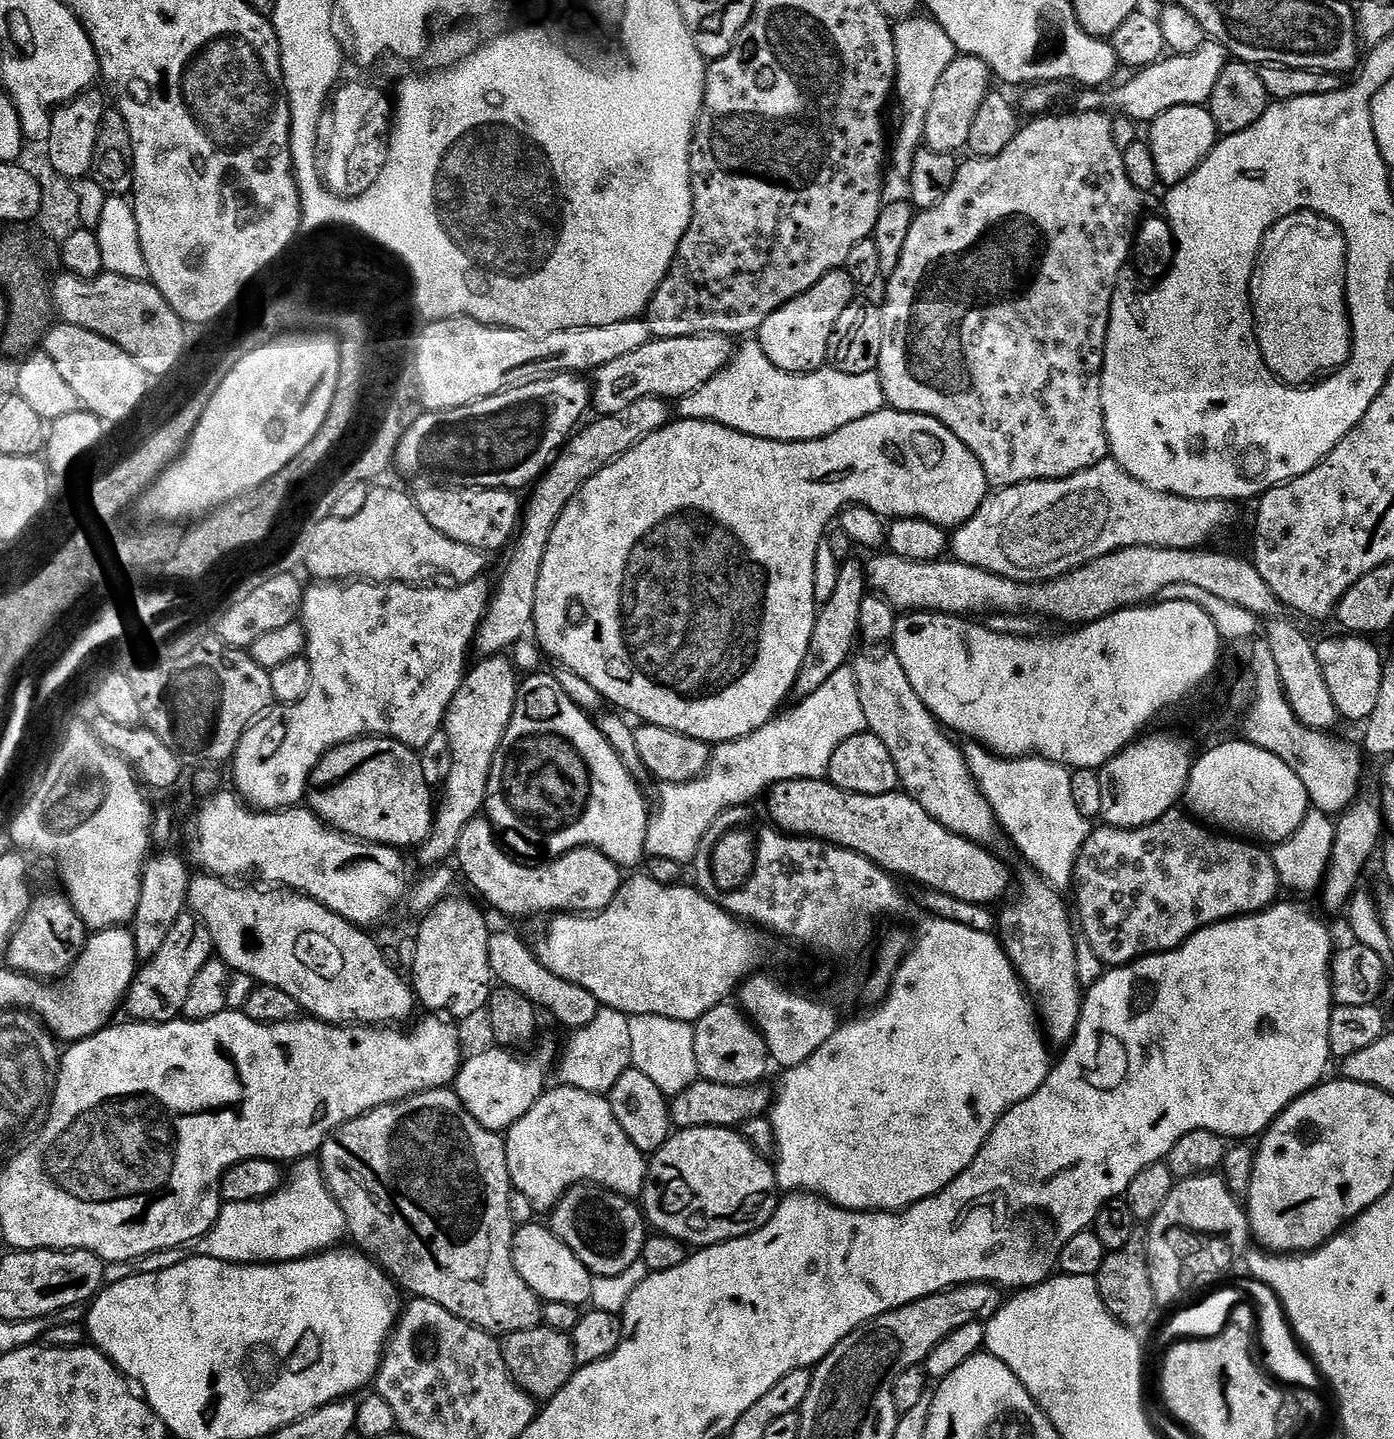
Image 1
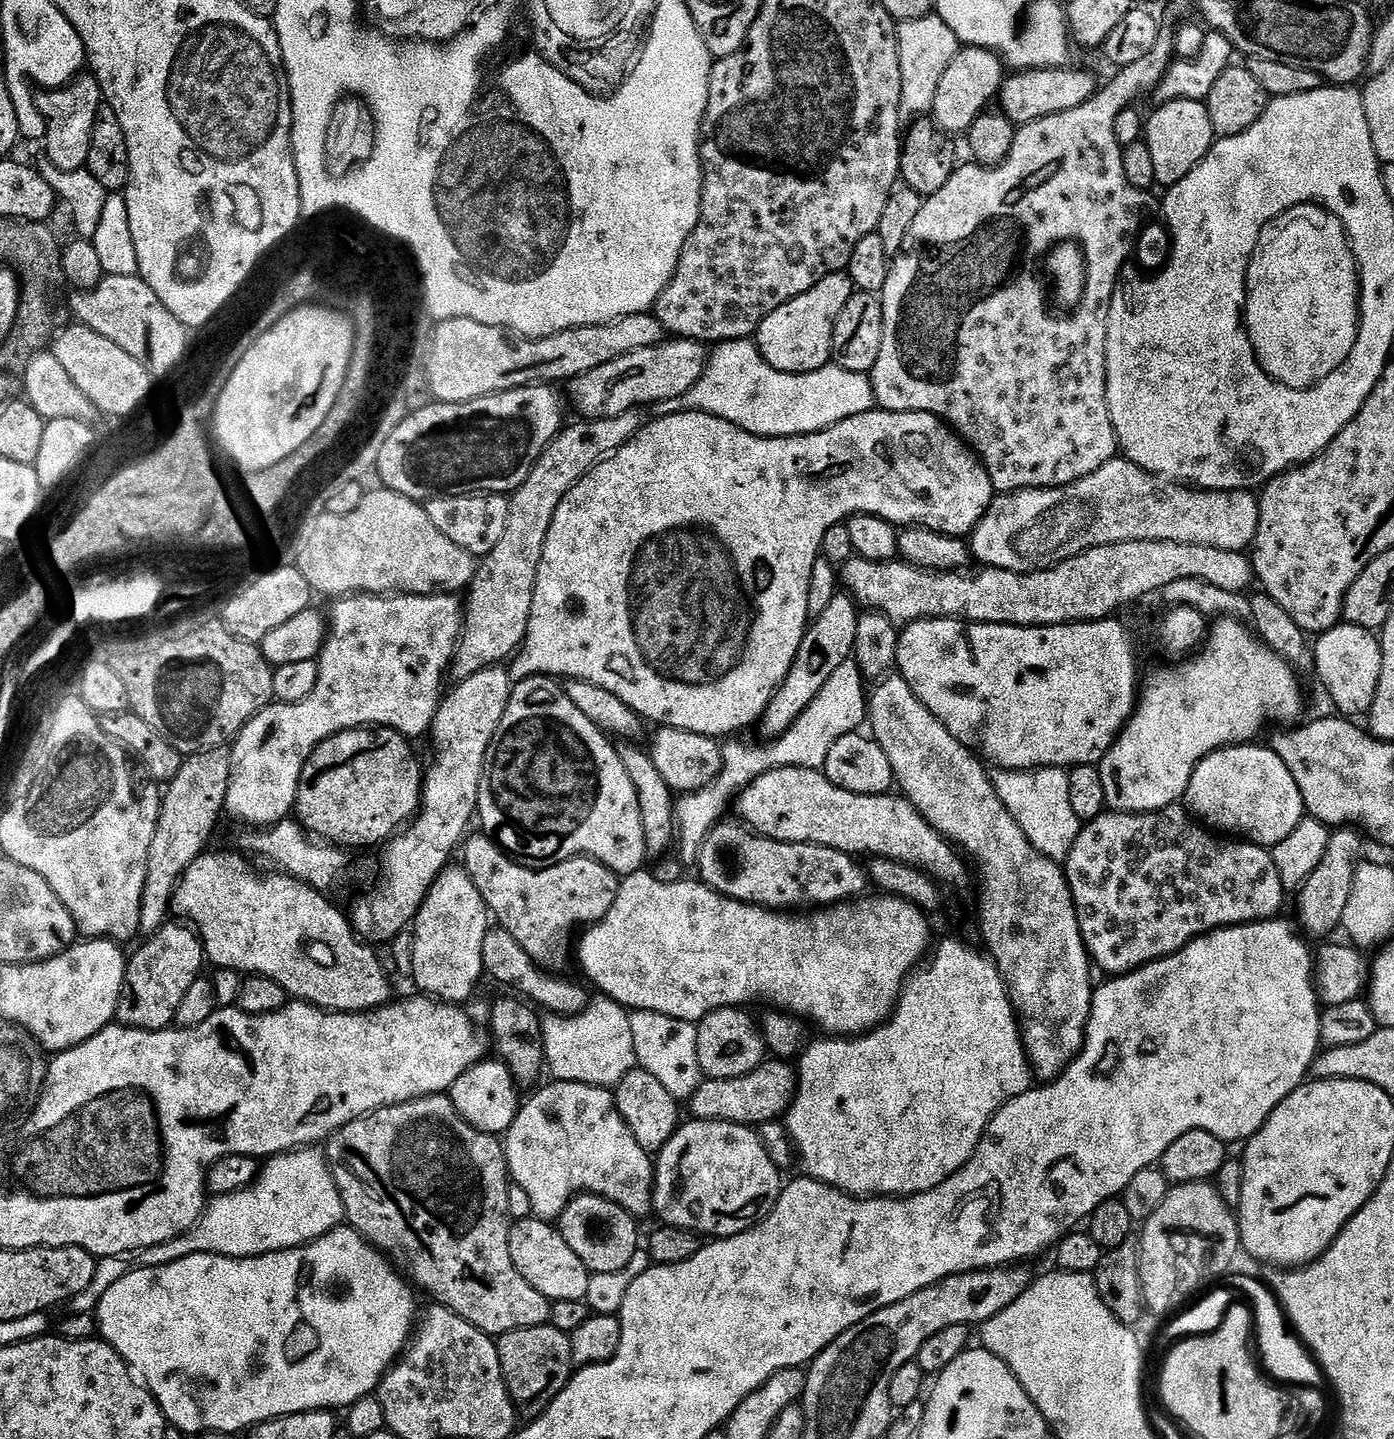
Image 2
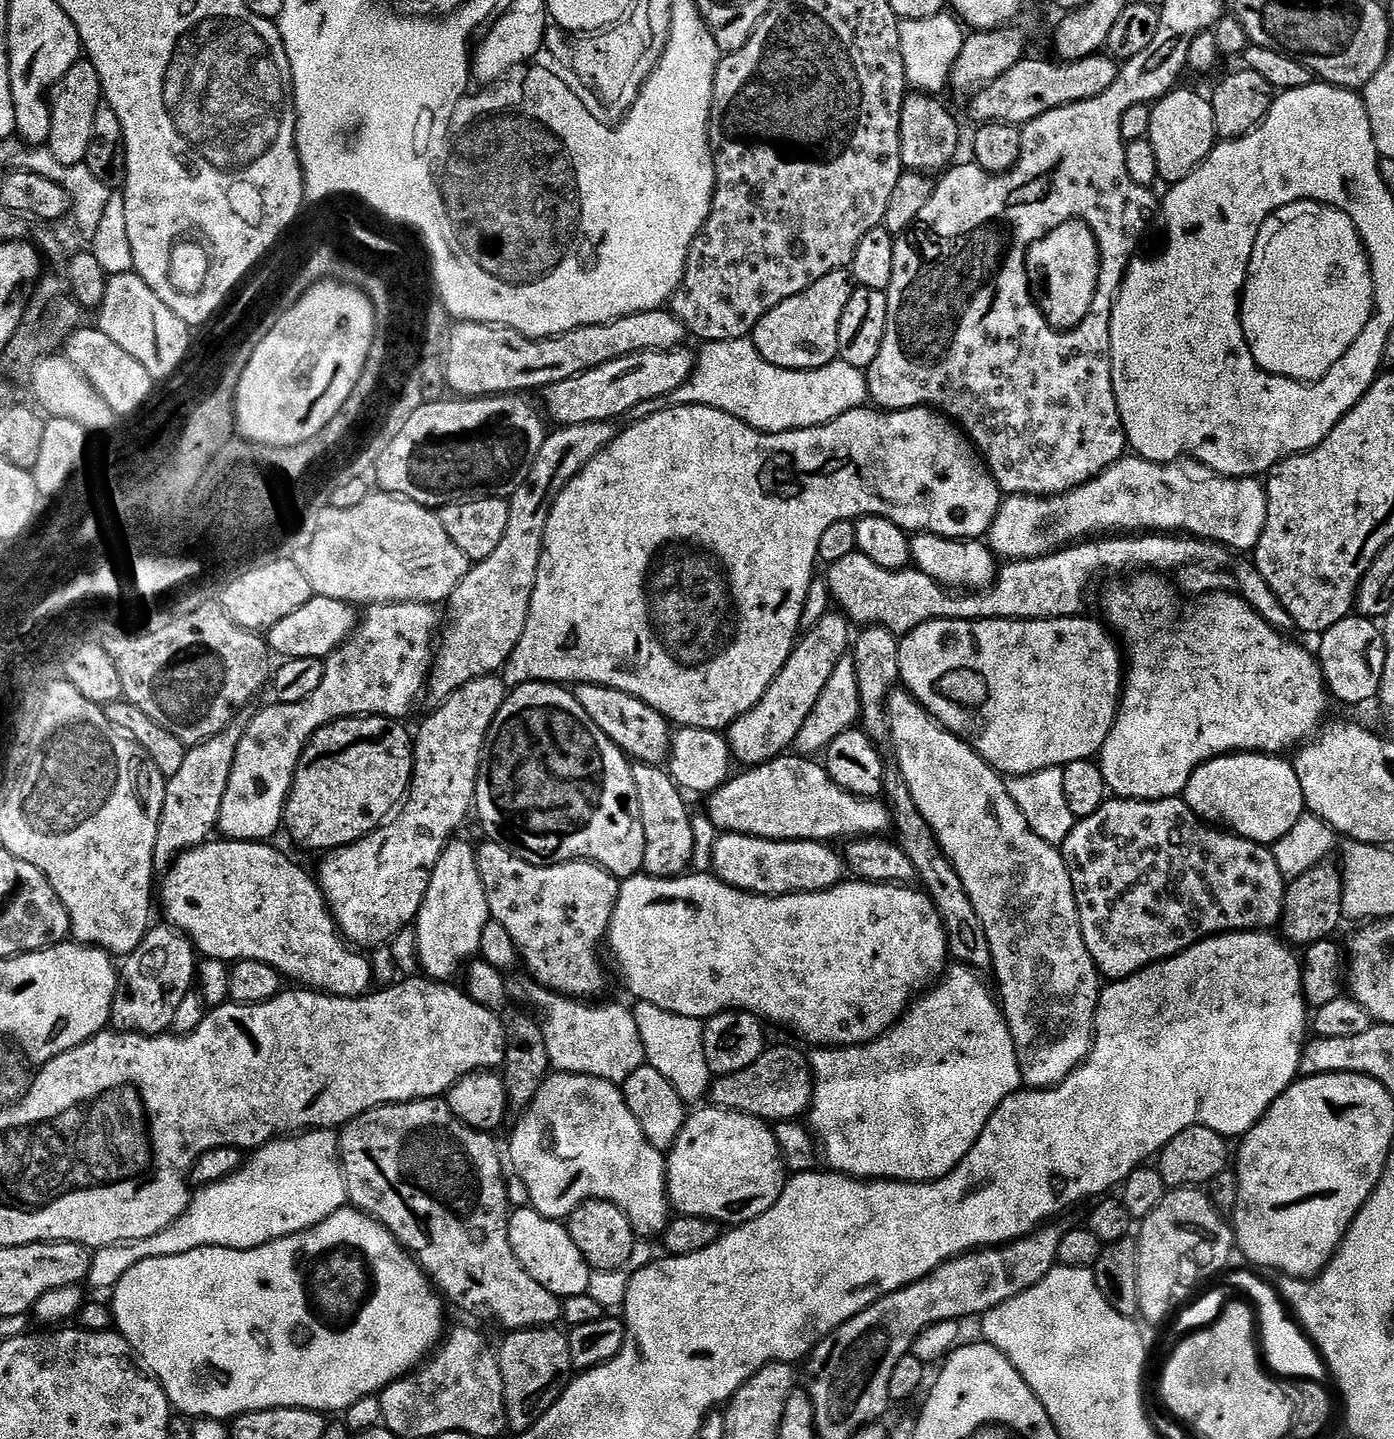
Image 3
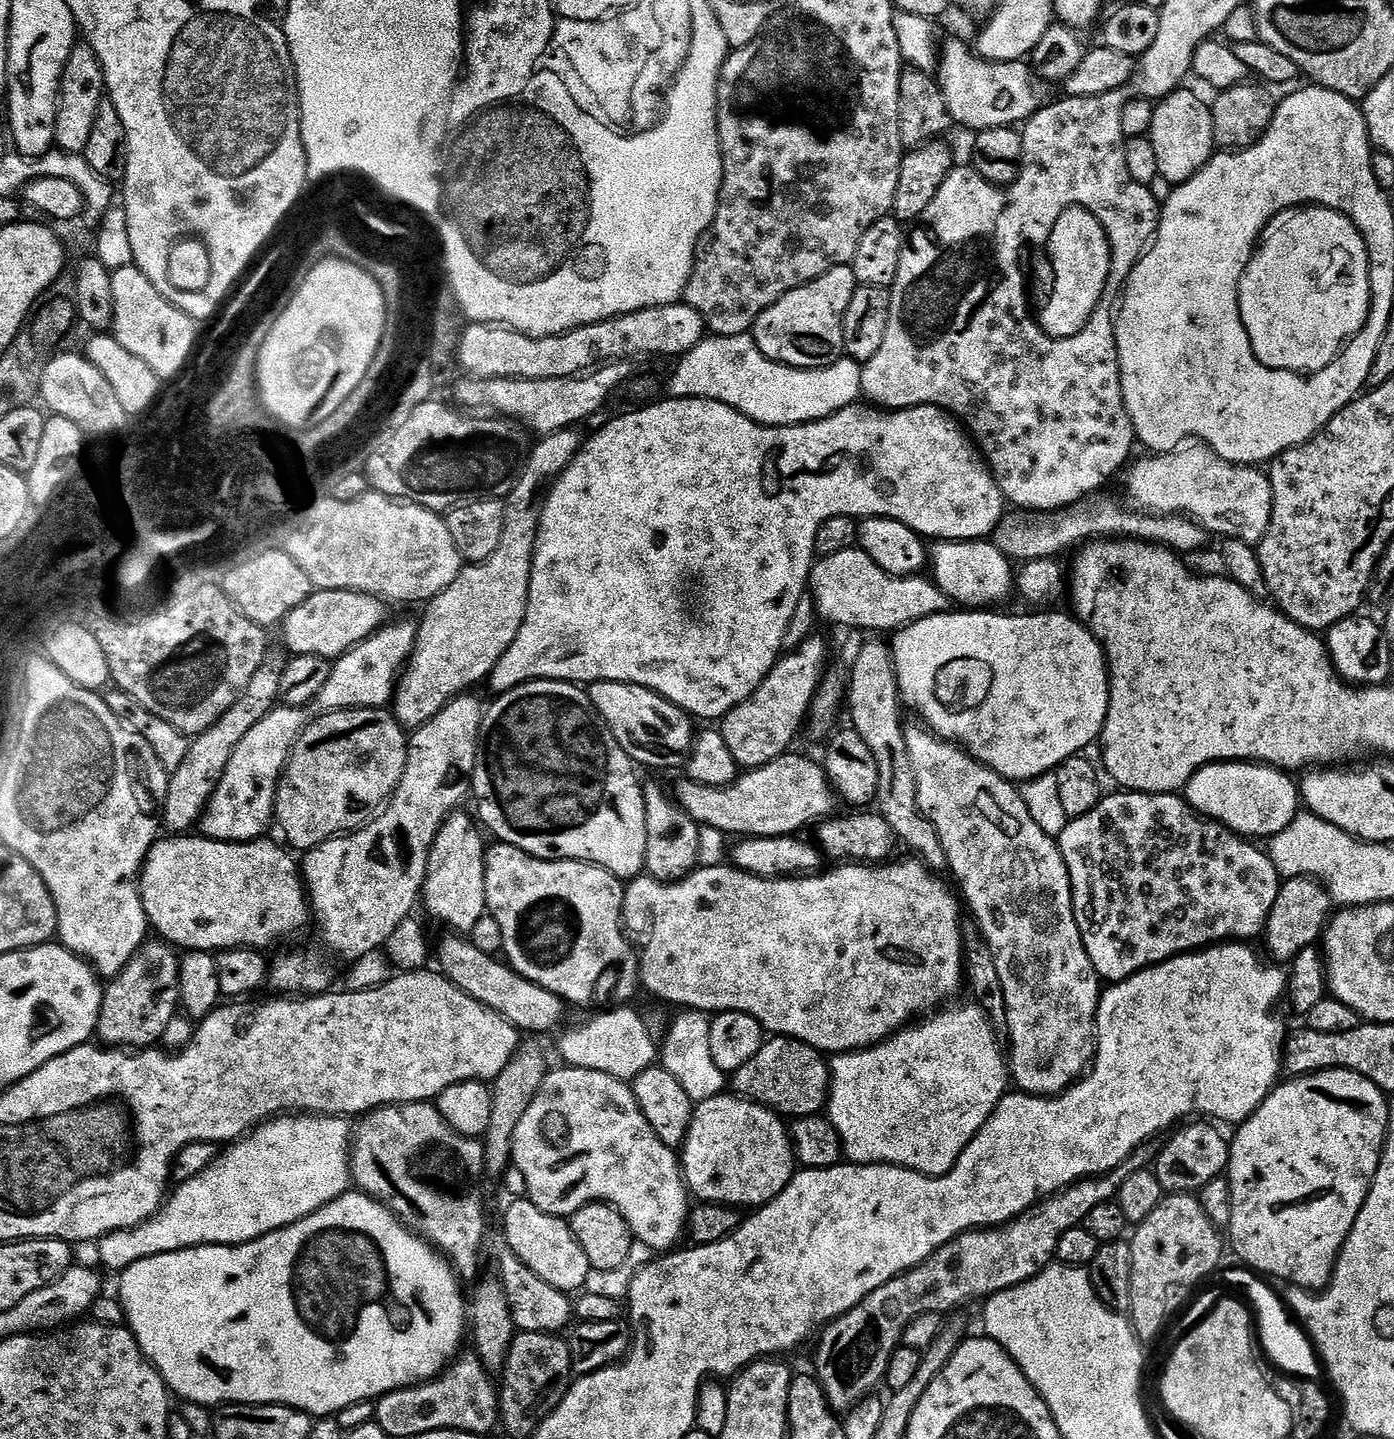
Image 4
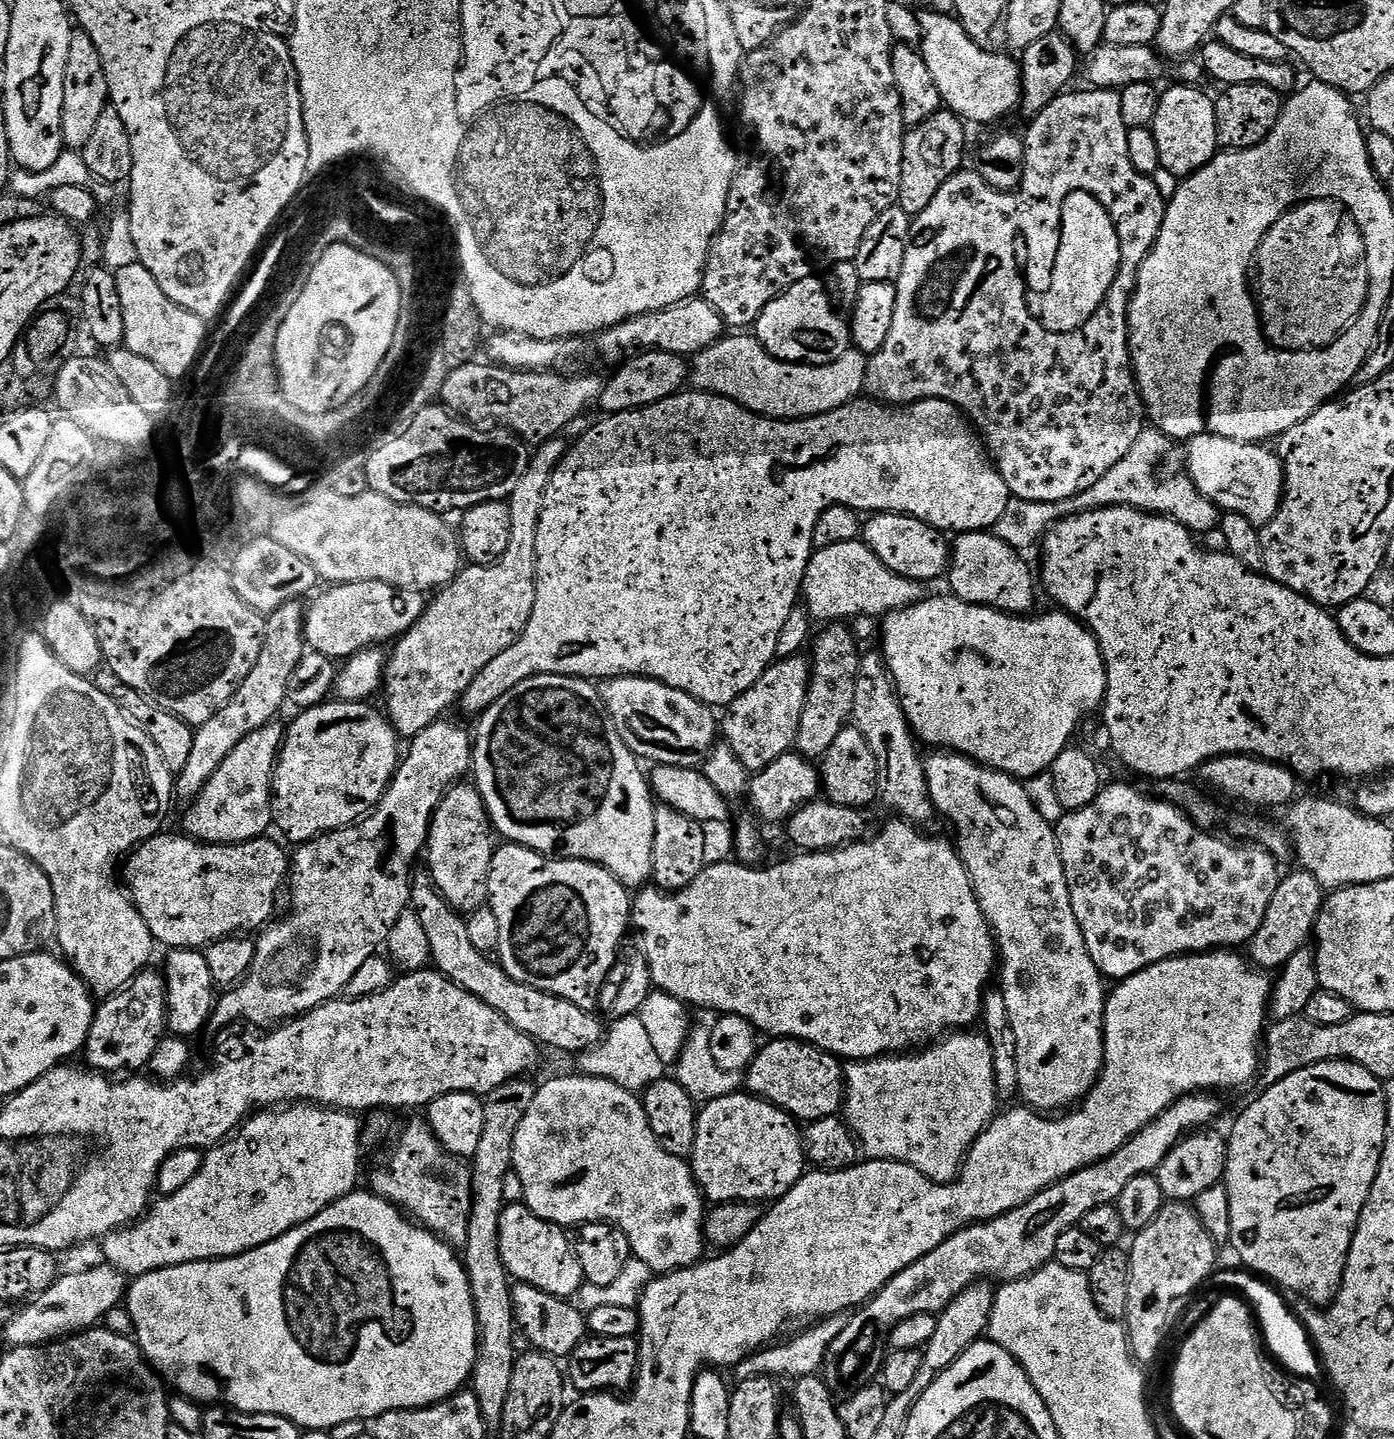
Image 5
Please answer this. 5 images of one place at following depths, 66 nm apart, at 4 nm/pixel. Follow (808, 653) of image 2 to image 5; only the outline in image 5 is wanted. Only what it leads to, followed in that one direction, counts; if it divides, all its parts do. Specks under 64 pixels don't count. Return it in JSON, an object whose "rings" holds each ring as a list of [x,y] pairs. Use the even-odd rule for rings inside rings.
{"rings":[[[787,657],[777,659],[775,662],[769,663],[764,673],[758,678],[758,682],[750,690],[746,690],[736,701],[727,705],[728,712],[718,724],[718,732],[722,737],[722,744],[728,747],[727,755],[745,773],[755,774],[762,772],[766,766],[770,766],[778,757],[785,755],[793,747],[794,744],[794,713],[797,711],[798,705],[803,701],[804,693],[808,687],[810,679],[809,665],[800,660],[801,657]]]}

